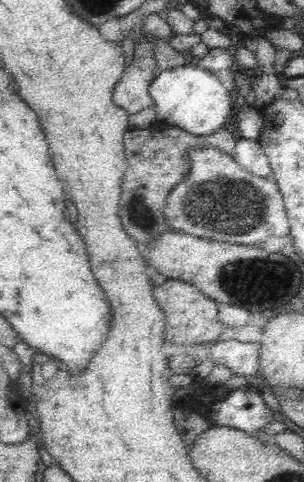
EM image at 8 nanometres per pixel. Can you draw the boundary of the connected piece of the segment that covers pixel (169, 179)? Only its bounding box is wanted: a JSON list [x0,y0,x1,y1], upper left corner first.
[118,121,237,244]

